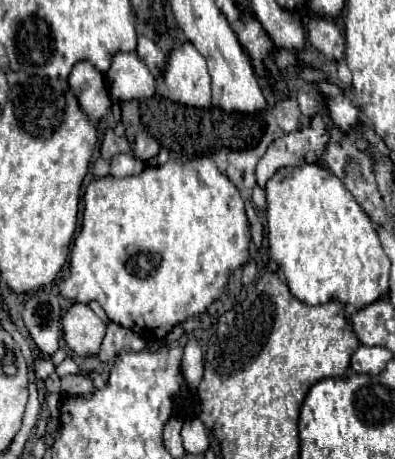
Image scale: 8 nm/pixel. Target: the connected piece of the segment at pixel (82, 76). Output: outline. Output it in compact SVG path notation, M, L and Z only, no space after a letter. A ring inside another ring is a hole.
M76 62L68 76L68 84L82 112L90 120L100 120L102 116L106 116L106 112L110 110L110 98L102 72L98 72L90 62Z

